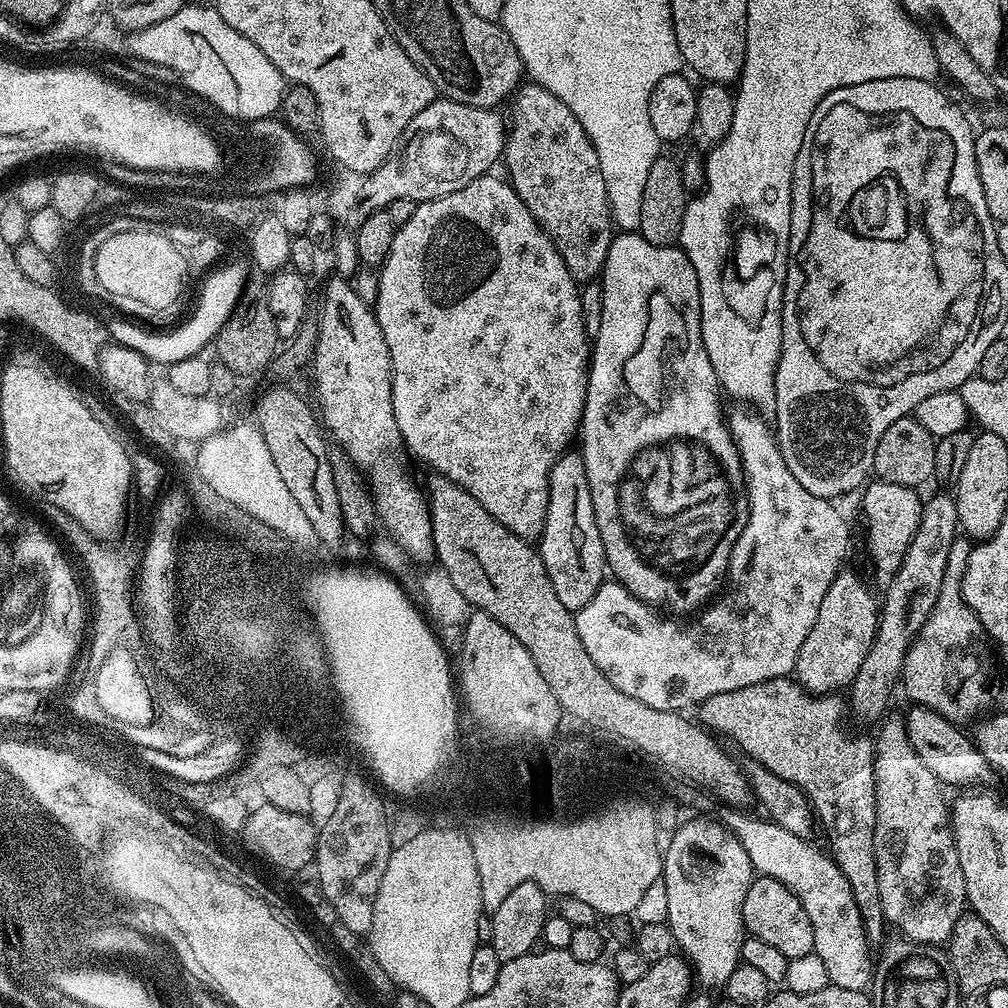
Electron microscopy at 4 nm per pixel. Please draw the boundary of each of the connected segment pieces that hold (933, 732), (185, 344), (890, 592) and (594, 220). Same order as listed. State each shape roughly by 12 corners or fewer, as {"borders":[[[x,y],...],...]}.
{"borders":[[[912,706],[910,746],[941,785],[990,772],[986,758],[940,712]],[[246,265],[213,267],[192,317],[173,332],[108,320],[110,336],[156,366],[201,355],[250,279]],[[955,495],[927,497],[882,594],[876,643],[850,685],[885,715],[938,602],[958,539]],[[541,84],[511,97],[507,179],[577,285],[614,235],[598,154]]]}

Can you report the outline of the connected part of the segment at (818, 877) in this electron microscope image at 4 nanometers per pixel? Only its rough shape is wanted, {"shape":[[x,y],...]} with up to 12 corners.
{"shape":[[742,815],[753,869],[782,882],[814,926],[835,988],[874,975],[850,884],[831,856]]}

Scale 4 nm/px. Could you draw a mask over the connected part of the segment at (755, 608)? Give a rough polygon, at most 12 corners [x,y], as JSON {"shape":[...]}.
{"shape":[[727,413],[748,517],[719,595],[673,618],[608,578],[594,666],[683,713],[795,669],[848,524],[769,421]]}

